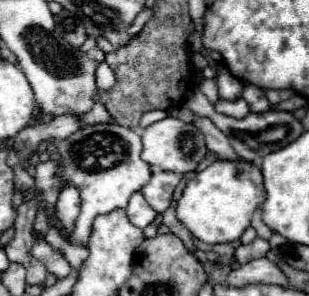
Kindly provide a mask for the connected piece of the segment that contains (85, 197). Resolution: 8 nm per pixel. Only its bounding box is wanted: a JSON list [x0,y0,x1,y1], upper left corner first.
[31,123,151,245]

